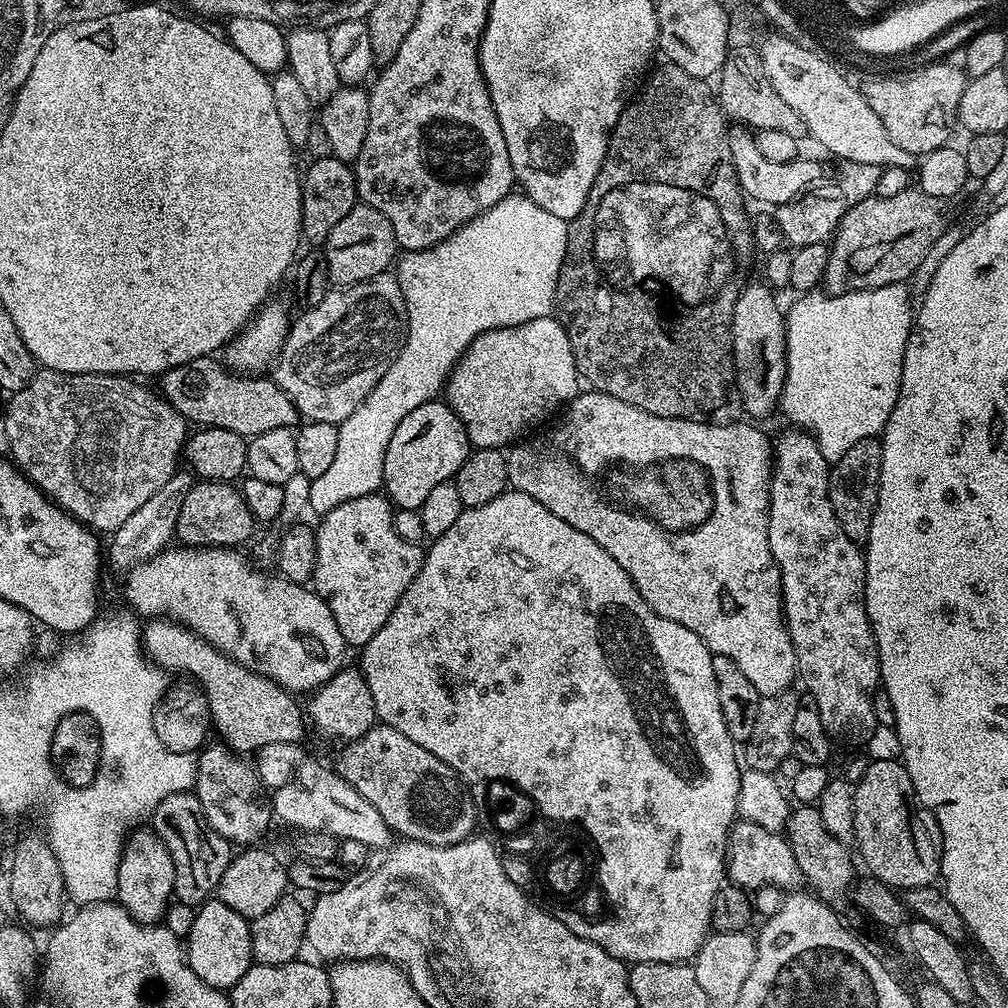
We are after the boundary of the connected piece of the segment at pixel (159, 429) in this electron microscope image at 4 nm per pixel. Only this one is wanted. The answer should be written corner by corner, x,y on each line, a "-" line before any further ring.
40,368
30,378
30,382
26,387
11,393
9,400
12,401
9,402
8,413
4,416
4,432
8,435
8,448
12,451
10,456
16,467
48,499
56,501
68,515
76,517
81,524
100,534
115,532
118,526
122,526
122,522
126,522
126,518
130,518
130,514
134,514
134,510
138,510
138,506
143,506
153,494
158,494
158,490
162,490
162,486
166,486
166,482
170,482
170,478
178,470
179,464
176,463
181,463
186,437
190,432
189,425
184,417
178,414
178,410
174,410
174,406
170,406
170,402
164,399
159,391
152,389
151,392
150,389
143,388
140,384
143,383
125,375
109,376
106,372
70,374
69,372
55,372
49,368

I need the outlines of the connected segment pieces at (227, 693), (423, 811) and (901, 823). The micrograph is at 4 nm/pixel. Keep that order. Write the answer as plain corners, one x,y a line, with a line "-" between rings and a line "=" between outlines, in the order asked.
151,617
143,625
141,643
153,663
170,672
188,672
197,682
207,698
213,729
218,730
221,741
232,750
252,754
276,742
293,744
302,740
306,718
295,702
297,699
287,689
268,676
242,666
179,621
=
377,723
375,728
356,740
345,743
343,748
340,761
334,764
335,771
340,773
343,780
350,782
350,786
354,786
354,790
358,790
358,794
362,794
362,798
366,798
366,802
370,802
370,806
382,814
382,818
386,818
393,833
407,840
450,846
469,839
477,831
478,813
472,795
464,787
463,779
450,766
446,766
442,758
434,758
430,750
422,750
422,746
410,742
406,734
398,734
398,730
388,724
=
873,760
867,765
860,781
855,783
854,828
855,847
867,868
867,873
890,889
907,892
912,889
933,885
940,876
940,828
935,825
931,815
921,814
913,780
899,760

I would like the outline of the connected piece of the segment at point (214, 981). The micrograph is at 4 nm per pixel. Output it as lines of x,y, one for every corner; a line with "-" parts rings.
218,898
206,900
197,909
191,932
186,937
186,959
202,982
223,992
230,990
254,963
250,922

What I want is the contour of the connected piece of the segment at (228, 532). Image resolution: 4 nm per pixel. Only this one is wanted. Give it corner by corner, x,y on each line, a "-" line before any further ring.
205,480
193,483
182,510
178,510
175,539
190,548
236,548
252,536
258,522
250,514
250,506
242,498
235,483
222,480

